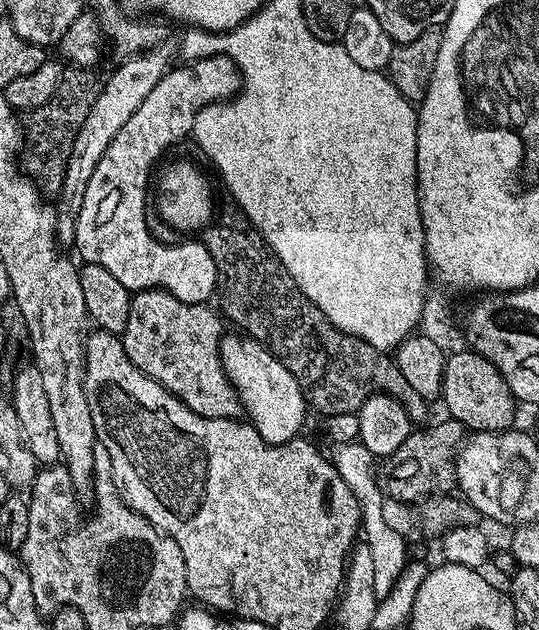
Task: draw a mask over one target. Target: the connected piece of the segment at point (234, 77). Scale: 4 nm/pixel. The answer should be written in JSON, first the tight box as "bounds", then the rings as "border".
{"bounds":[74,55,242,303],"border":[[[211,55],[210,57],[206,57],[205,59],[193,59],[191,61],[185,62],[183,64],[185,67],[179,67],[179,65],[173,66],[167,73],[162,77],[162,81],[158,81],[158,85],[154,85],[154,90],[146,96],[146,101],[142,101],[142,105],[138,105],[138,110],[130,116],[130,121],[126,121],[126,125],[122,125],[122,129],[118,129],[118,137],[114,137],[114,141],[110,141],[110,149],[106,149],[106,153],[102,153],[102,161],[98,161],[98,169],[94,169],[94,177],[90,177],[90,186],[86,189],[86,197],[82,197],[82,209],[78,213],[78,217],[76,218],[76,238],[74,240],[74,247],[77,247],[80,250],[81,260],[84,263],[93,263],[94,265],[102,265],[102,269],[106,269],[109,273],[114,273],[114,277],[118,277],[118,281],[122,281],[122,285],[126,285],[126,289],[130,292],[137,291],[146,291],[149,289],[159,289],[161,291],[169,291],[174,297],[178,297],[178,301],[186,301],[187,303],[208,303],[209,300],[217,294],[216,290],[216,266],[214,265],[214,257],[210,257],[210,253],[207,249],[204,248],[203,242],[196,241],[196,243],[192,243],[189,247],[180,247],[181,244],[179,242],[175,243],[162,243],[159,239],[156,239],[150,233],[150,229],[146,225],[146,217],[148,216],[148,211],[146,210],[146,206],[144,207],[144,202],[148,199],[148,174],[152,171],[152,166],[155,165],[156,159],[160,159],[164,155],[164,150],[167,147],[172,147],[175,145],[179,139],[188,139],[192,133],[192,126],[194,125],[194,117],[198,117],[198,113],[202,110],[208,103],[223,103],[235,96],[237,92],[239,92],[242,86],[242,80],[240,78],[240,70],[236,67],[236,62],[233,59],[229,59],[226,55]]]}

